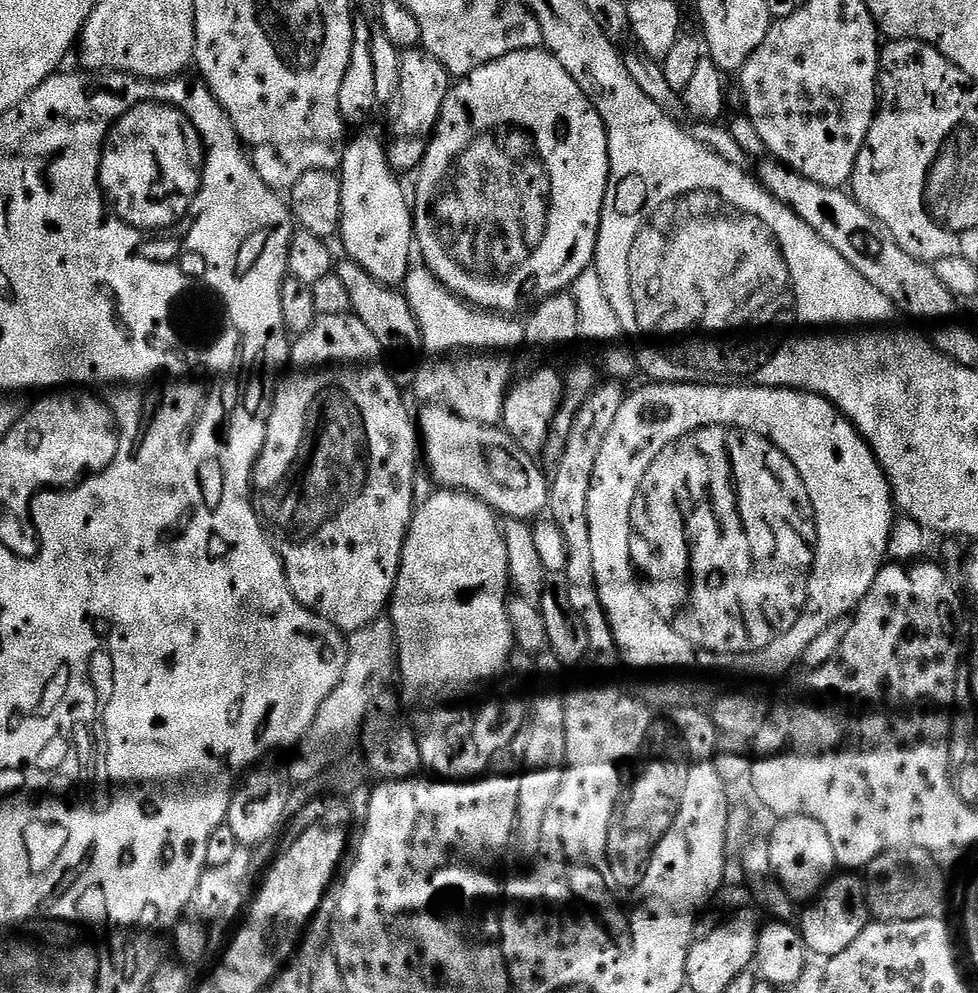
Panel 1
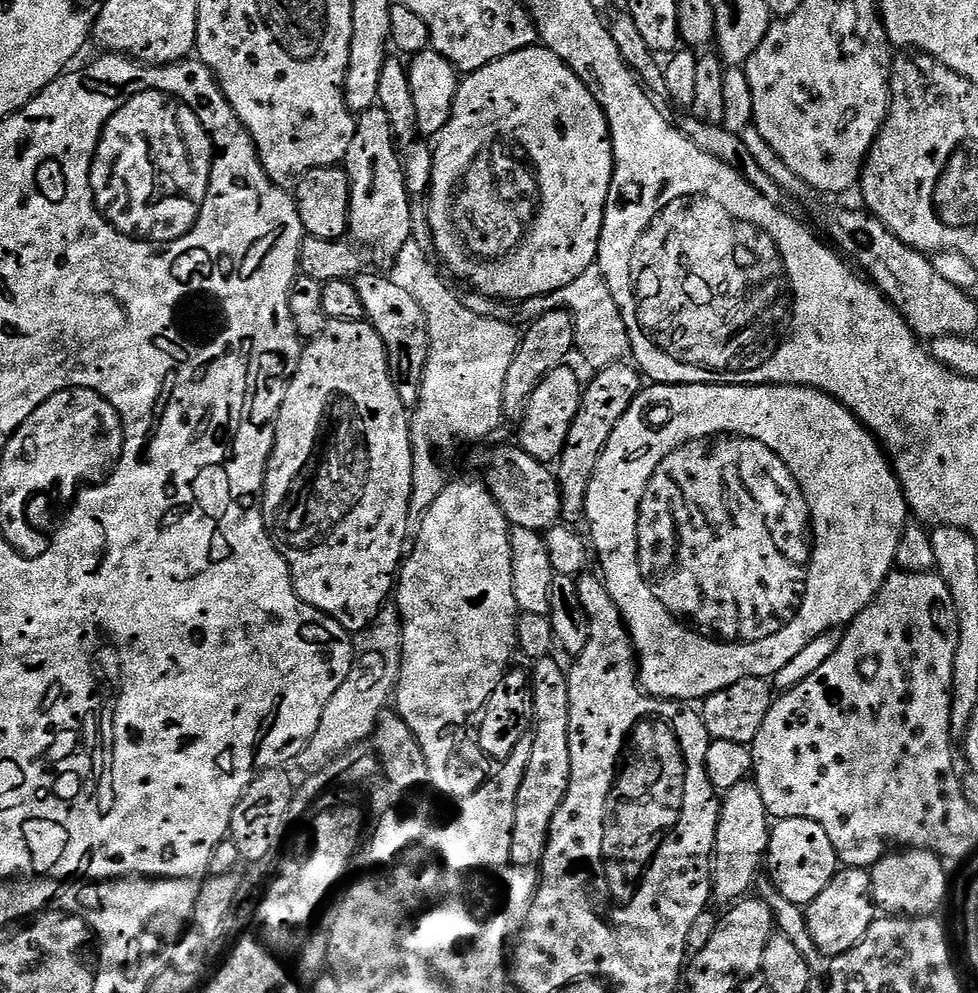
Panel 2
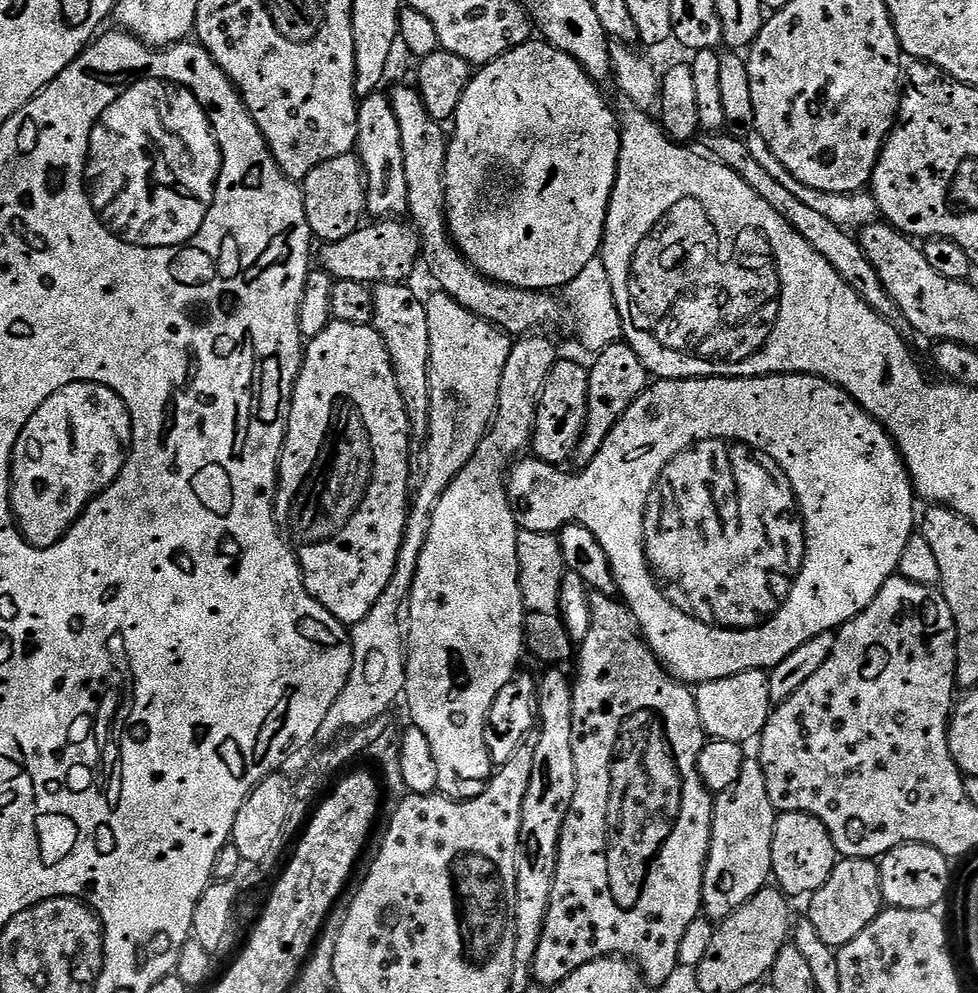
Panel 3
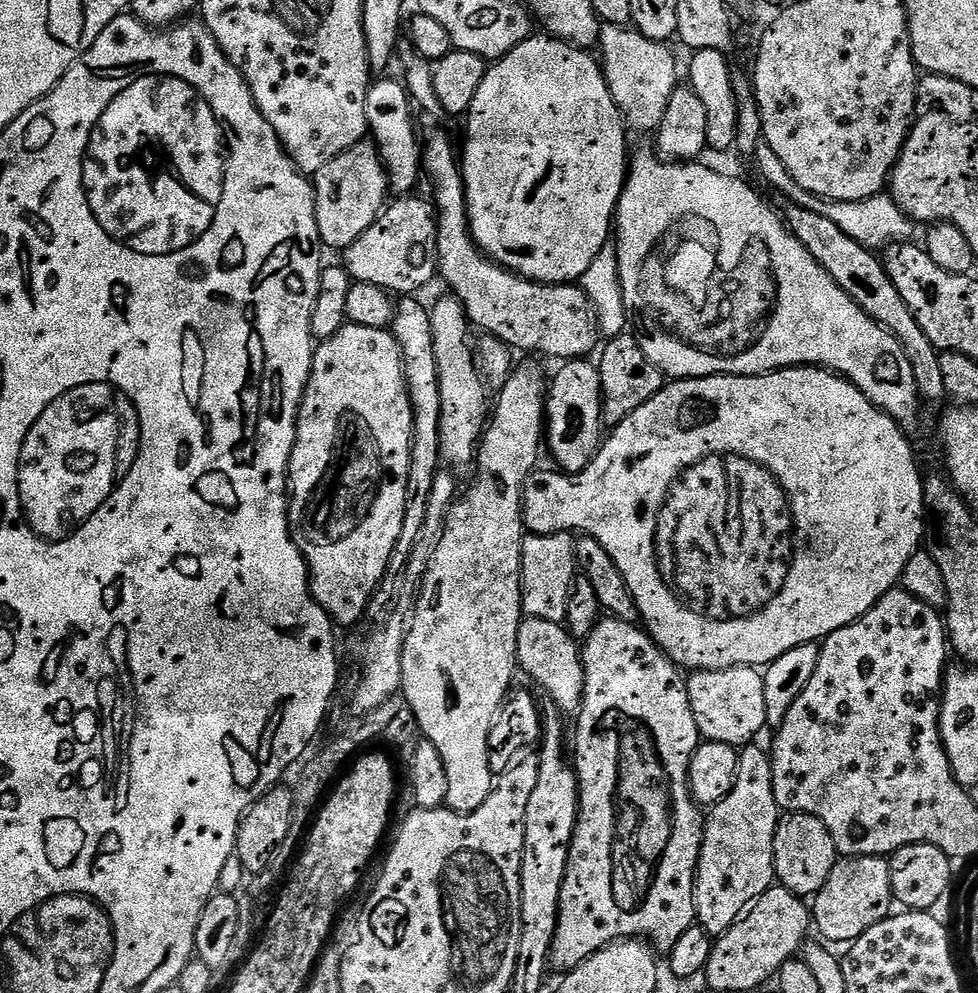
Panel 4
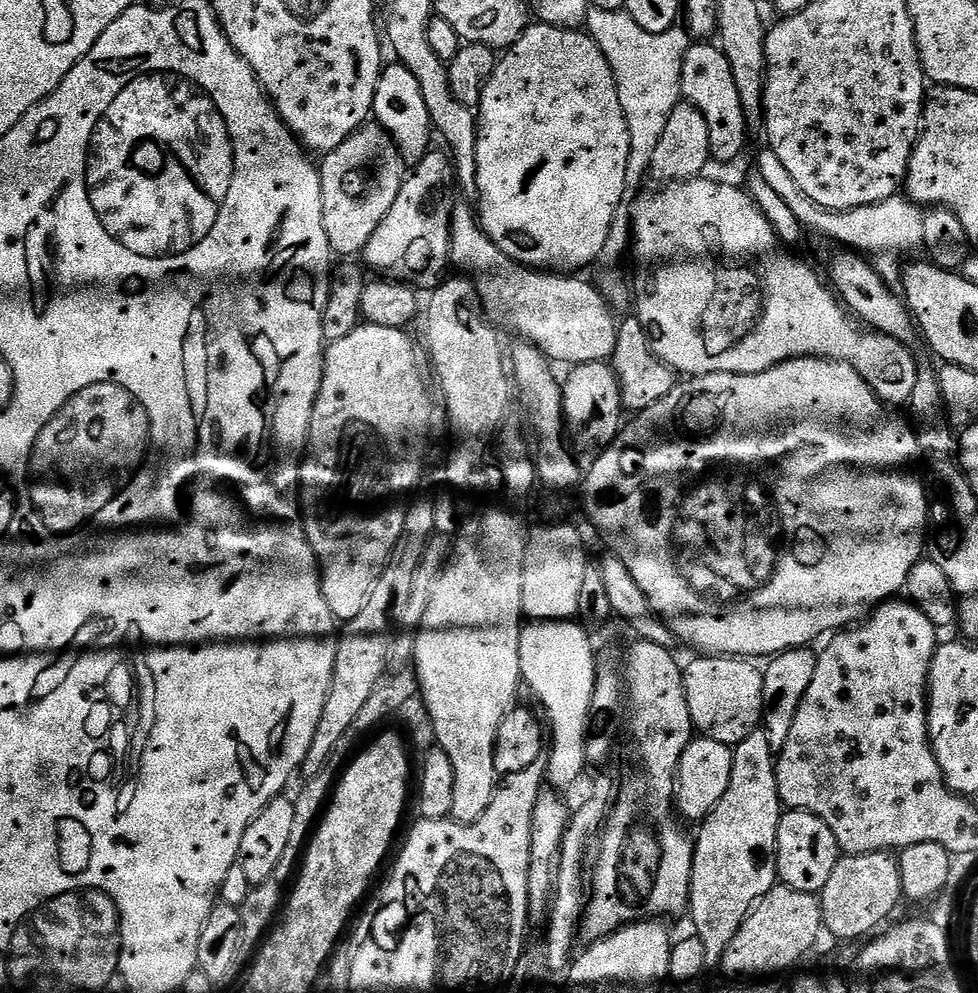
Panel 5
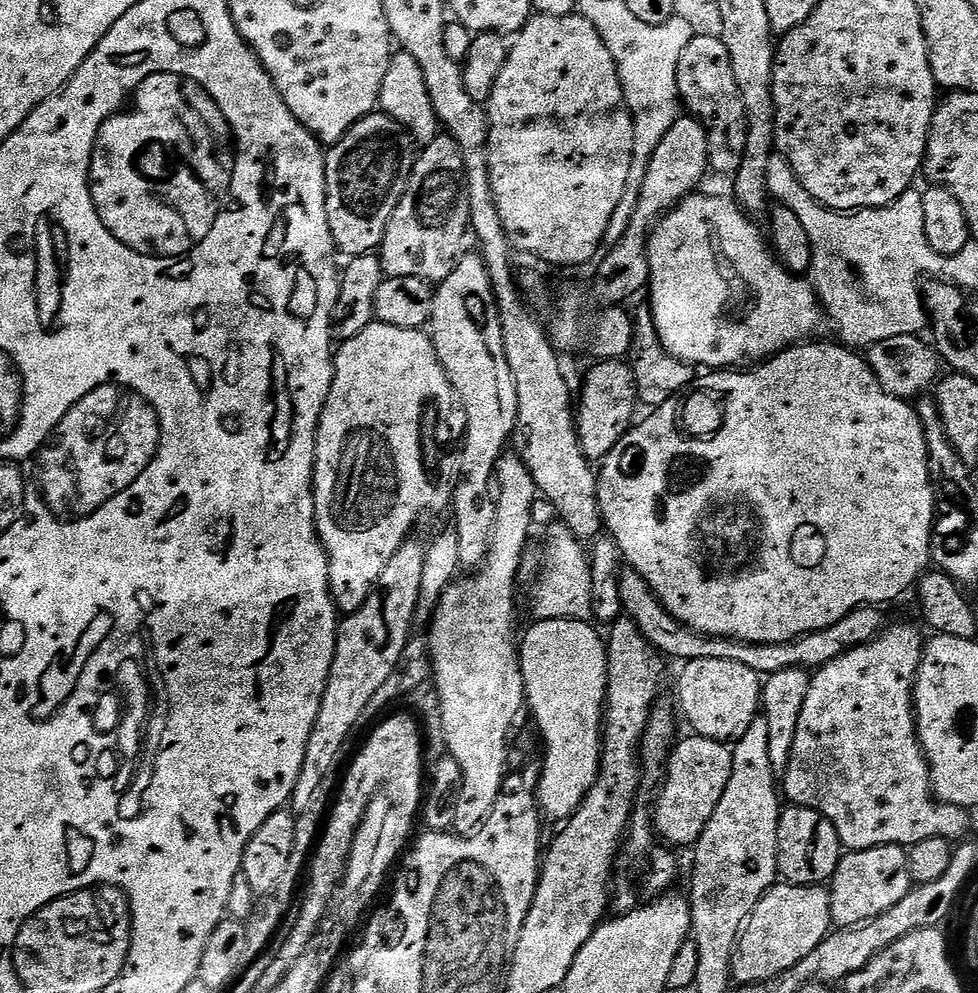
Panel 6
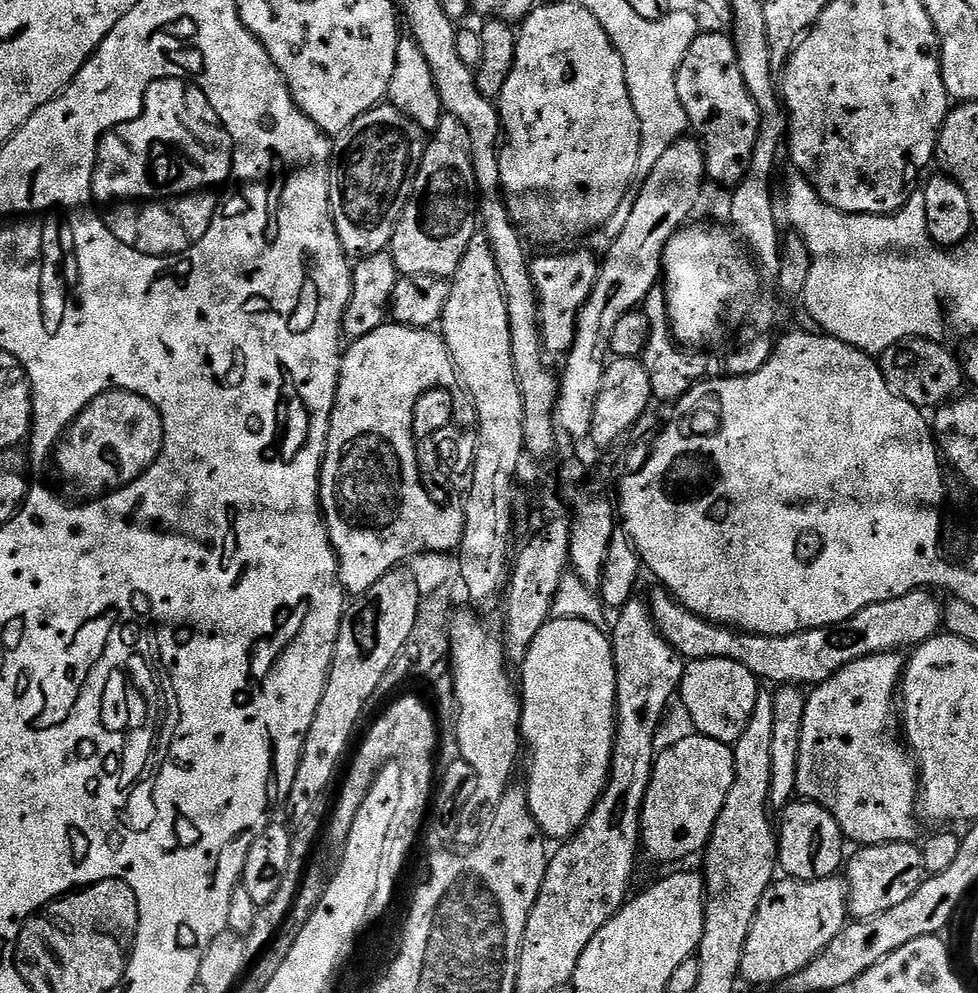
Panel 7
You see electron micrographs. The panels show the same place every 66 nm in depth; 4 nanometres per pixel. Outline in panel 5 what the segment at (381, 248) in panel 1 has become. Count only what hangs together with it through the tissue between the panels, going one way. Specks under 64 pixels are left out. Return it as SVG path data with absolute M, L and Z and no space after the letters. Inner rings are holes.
M392 62L389 68L387 65L381 71L380 81L374 94L372 116L375 123L392 135L405 165L416 165L433 147L434 129L425 99L422 98L422 87L419 86L418 80L414 78L414 74L404 68L403 64Z

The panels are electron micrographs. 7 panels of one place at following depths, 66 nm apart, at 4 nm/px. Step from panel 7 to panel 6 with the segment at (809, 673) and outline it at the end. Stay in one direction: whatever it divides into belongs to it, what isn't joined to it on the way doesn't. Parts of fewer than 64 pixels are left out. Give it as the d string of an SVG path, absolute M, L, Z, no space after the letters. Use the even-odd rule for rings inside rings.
M625 567L620 574L620 598L627 619L633 620L642 630L642 634L656 647L656 651L665 658L687 662L702 658L726 658L730 662L742 662L742 666L750 666L750 670L759 672L765 677L773 676L778 670L802 668L815 670L838 658L843 652L862 646L879 636L885 627L886 619L879 607L865 606L856 608L842 622L834 622L826 630L812 632L808 636L798 636L784 644L746 644L743 640L728 640L724 636L703 636L690 626L678 622L664 609L660 599L650 590L644 578L635 570Z

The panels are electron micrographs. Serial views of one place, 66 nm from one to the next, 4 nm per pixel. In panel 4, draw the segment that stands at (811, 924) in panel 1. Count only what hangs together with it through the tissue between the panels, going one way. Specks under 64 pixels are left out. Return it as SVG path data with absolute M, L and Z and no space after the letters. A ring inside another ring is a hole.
M846 856L837 859L834 870L830 870L830 878L826 878L822 890L811 901L810 920L829 945L847 946L866 934L870 926L886 919L893 908L888 860L883 856Z

